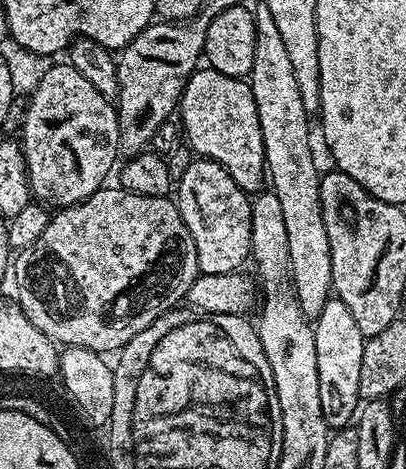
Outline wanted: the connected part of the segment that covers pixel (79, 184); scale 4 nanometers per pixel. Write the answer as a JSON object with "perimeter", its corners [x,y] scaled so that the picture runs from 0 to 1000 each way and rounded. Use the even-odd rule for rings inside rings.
{"perimeter":[[[148,132],[131,134],[128,145],[113,151],[113,162],[94,175],[89,188],[67,207],[67,230],[54,271],[57,286],[54,313],[64,337],[64,354],[69,356],[69,386],[79,399],[81,420],[118,439],[131,439],[128,435],[138,435],[135,439],[165,439],[222,422],[222,414],[241,407],[264,386],[256,382],[264,380],[266,365],[276,358],[276,348],[291,341],[296,313],[291,311],[291,252],[286,249],[283,220],[261,211],[251,200],[241,200],[241,192],[232,192],[232,183],[222,183],[222,175],[212,175],[212,166],[202,166],[202,158],[192,158],[192,149],[182,149],[182,141],[165,132],[150,132],[150,136]]]}

